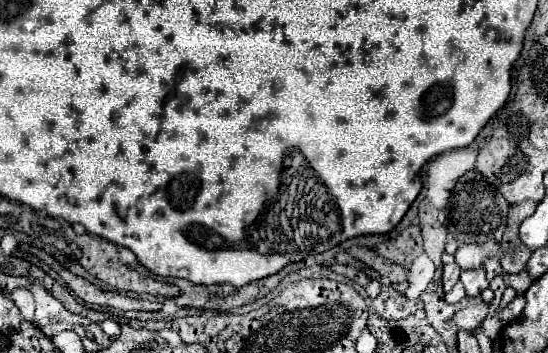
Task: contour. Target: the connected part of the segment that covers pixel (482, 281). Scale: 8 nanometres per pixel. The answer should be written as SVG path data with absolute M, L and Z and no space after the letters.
M479 268L479 270L465 270L461 272L461 282L465 286L465 292L467 296L479 296L485 288L489 288L489 282L485 278L485 270Z

